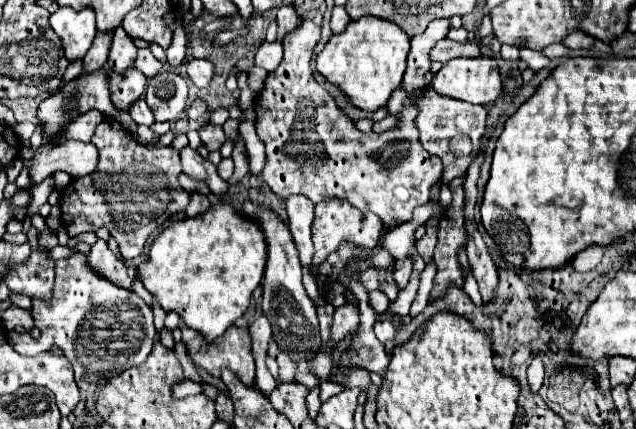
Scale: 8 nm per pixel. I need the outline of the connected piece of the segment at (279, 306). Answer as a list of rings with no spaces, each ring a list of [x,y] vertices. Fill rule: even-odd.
[[[252,202],[243,203],[242,212],[255,214],[257,218],[261,218],[265,240],[269,244],[269,258],[267,258],[267,268],[265,268],[265,276],[263,276],[263,314],[269,318],[271,326],[273,326],[273,340],[293,362],[313,360],[321,346],[317,310],[303,290],[299,252],[291,238],[291,232],[277,218],[277,214],[273,214],[271,210],[259,208]]]

